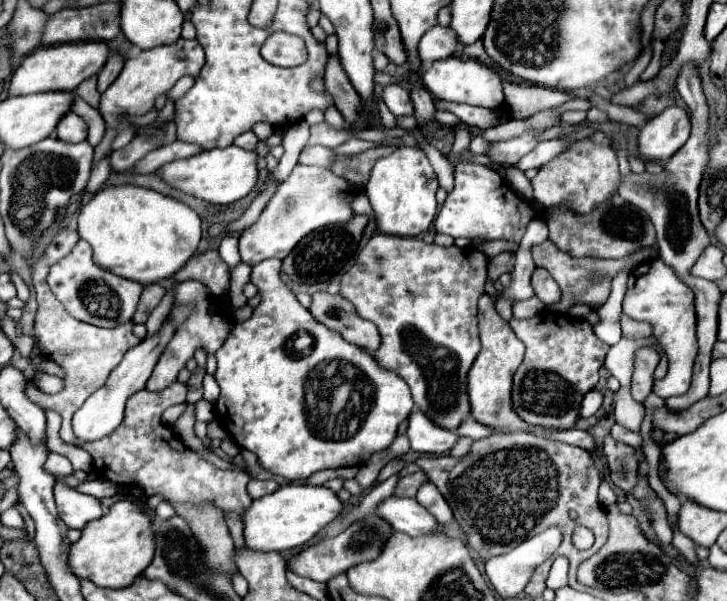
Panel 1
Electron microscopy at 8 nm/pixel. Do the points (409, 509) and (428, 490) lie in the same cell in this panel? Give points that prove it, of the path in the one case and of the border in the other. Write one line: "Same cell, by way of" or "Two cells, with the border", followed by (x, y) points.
Two cells, with the border (415, 498), (422, 507), (426, 508), (426, 511), (430, 512), (430, 515), (434, 516), (440, 529)

